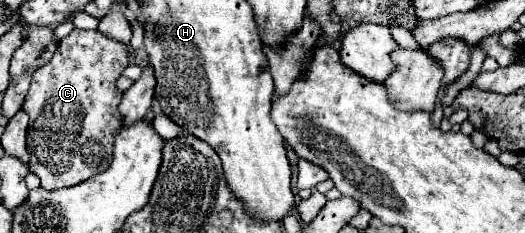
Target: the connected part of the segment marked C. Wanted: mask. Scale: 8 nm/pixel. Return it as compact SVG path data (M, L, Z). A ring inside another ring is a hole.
M72 29L72 33L58 43L56 55L46 65L34 71L32 85L24 101L24 111L30 115L26 137L30 153L28 169L30 173L40 177L40 185L44 189L72 187L110 167L114 139L122 129L118 113L122 93L118 93L116 89L116 79L122 75L124 67L128 67L128 45L106 37L98 29L96 31Z

